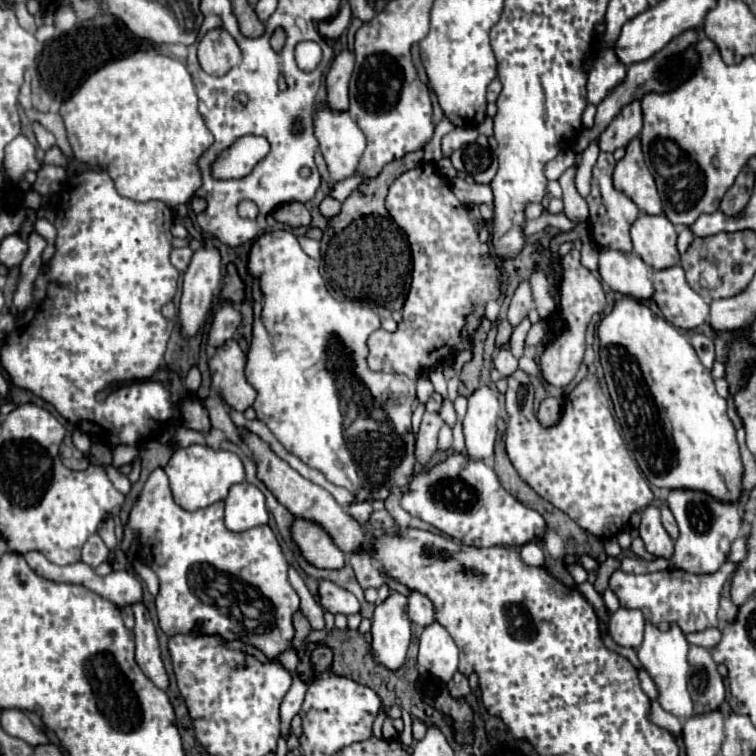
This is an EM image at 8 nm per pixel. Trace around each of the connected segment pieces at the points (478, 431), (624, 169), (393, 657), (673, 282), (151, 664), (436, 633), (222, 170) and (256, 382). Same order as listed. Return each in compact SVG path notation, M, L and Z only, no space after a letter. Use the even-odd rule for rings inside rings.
M479 386L469 396L469 408L463 418L463 434L467 454L475 460L493 456L497 440L497 418L499 418L497 390L491 386Z
M639 138L627 144L627 154L617 162L613 172L615 188L627 194L645 214L663 214L655 180L645 166Z
M391 594L385 602L377 604L371 628L371 654L373 660L387 670L403 668L407 648L411 644L411 622L407 618L407 598Z
M681 266L653 270L651 282L655 288L653 300L673 326L693 330L707 320L709 304L689 288Z
M143 602L139 604L131 604L133 608L133 616L135 616L135 642L137 642L137 664L143 670L143 674L161 690L167 690L169 680L167 680L167 672L165 666L161 662L161 654L159 654L159 640L157 640L157 632L155 626L151 622L151 616L147 612L147 608L143 606Z
M439 622L425 626L425 630L421 632L417 662L443 682L449 682L457 672L459 650L451 634Z
M241 136L225 148L211 164L211 174L219 180L237 180L251 174L255 164L267 156L269 144L263 136Z
M277 230L265 232L249 254L249 272L261 284L265 296L261 318L253 322L253 338L245 366L247 382L257 390L253 410L257 420L267 424L287 452L323 472L329 482L347 488L357 500L383 500L393 486L405 486L413 474L415 438L409 430L413 406L417 404L417 380L403 374L373 372L367 366L367 338L381 328L379 314L361 302L335 300L325 286L319 264L299 250L299 246L291 230ZM351 404L363 404L363 416L373 420L373 426L357 436L349 436L345 428L345 410Z

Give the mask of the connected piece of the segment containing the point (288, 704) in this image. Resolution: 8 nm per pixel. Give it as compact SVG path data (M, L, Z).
M293 676L293 684L287 692L287 696L281 702L281 732L285 736L289 736L289 728L291 728L291 718L299 712L303 698L307 692L307 684L303 684L297 676Z

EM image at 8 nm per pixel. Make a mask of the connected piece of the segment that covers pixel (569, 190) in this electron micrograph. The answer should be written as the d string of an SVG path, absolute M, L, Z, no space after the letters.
M573 164L571 168L567 168L561 178L559 184L563 188L563 204L565 204L565 214L569 220L573 220L575 224L585 222L589 218L589 204L585 198L579 196L579 192L575 190L575 174L577 174L577 164Z

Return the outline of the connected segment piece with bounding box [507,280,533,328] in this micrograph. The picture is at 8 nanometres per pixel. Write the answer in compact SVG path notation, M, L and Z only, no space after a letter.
M523 280L523 282L519 282L519 286L509 302L509 308L507 308L507 320L511 322L513 328L527 316L531 302L533 302L531 300L531 286L527 280Z

